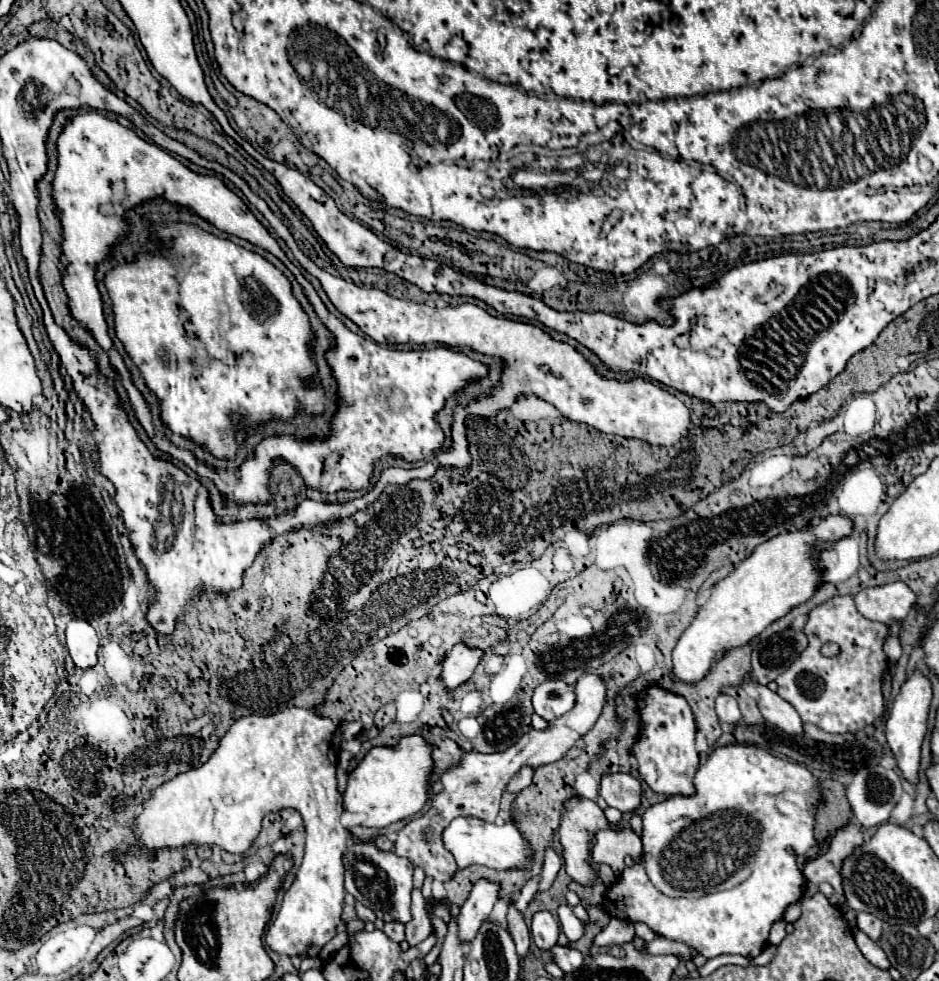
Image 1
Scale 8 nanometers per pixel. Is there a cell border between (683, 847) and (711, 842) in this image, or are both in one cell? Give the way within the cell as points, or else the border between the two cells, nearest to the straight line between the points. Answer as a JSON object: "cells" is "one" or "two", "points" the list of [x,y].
{"cells":"one","points":[[698,850]]}

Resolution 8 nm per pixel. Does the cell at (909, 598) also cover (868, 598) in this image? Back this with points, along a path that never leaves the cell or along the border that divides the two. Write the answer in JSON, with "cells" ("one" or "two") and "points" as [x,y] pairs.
{"cells":"one","points":[[889,590]]}

